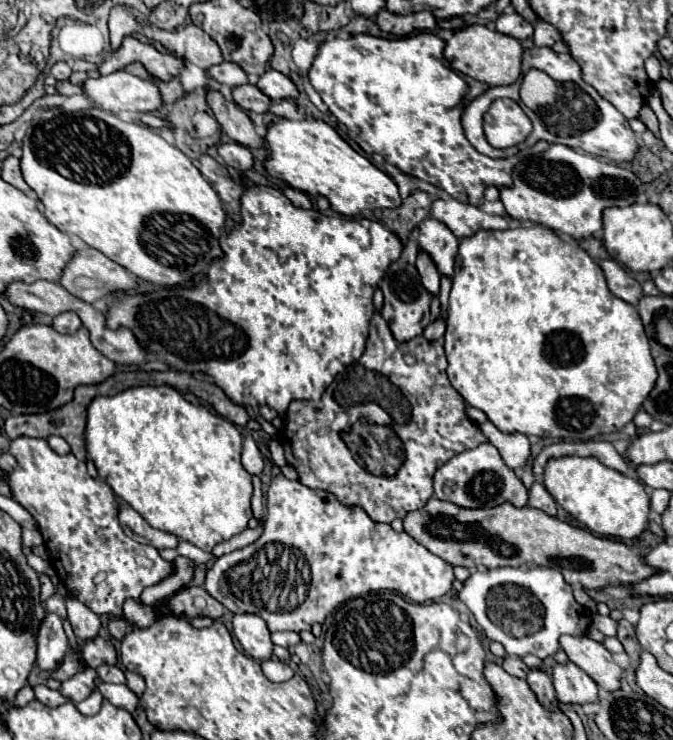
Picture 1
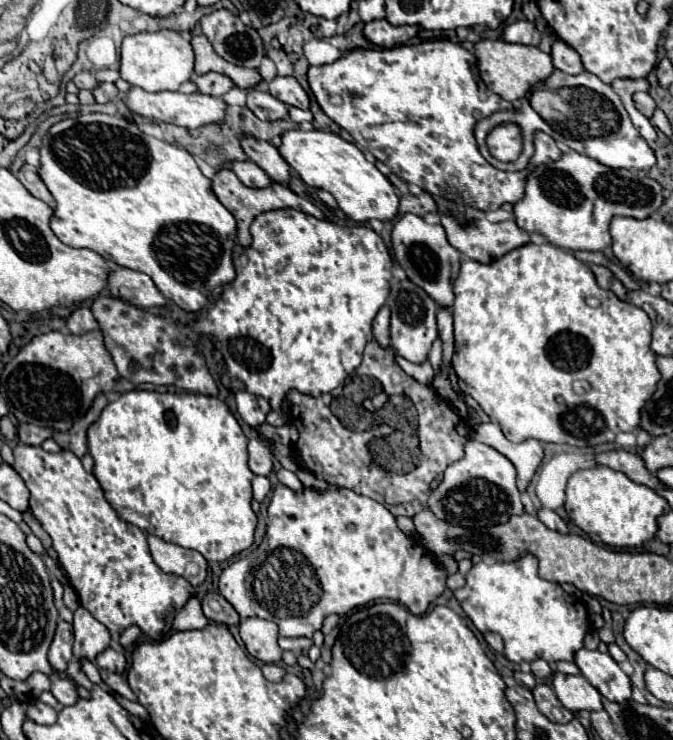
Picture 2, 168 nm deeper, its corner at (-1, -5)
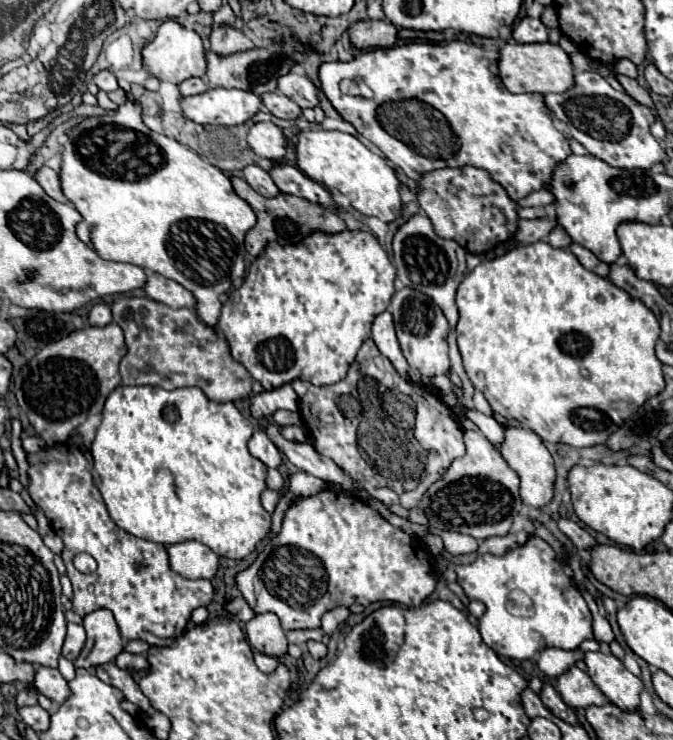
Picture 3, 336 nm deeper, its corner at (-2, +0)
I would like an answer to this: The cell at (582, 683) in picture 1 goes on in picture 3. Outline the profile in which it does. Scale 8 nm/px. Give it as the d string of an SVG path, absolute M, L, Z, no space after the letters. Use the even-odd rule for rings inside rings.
M576 665L570 667L564 675L560 675L556 679L556 687L558 687L560 697L566 701L566 705L570 705L574 709L606 703L604 693L594 685L594 681L588 677L588 673L578 669Z

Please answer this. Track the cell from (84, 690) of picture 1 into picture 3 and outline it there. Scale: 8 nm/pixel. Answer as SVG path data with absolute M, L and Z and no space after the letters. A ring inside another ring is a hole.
M42 665L36 669L34 687L36 687L38 693L46 695L56 705L62 705L68 699L68 695L70 695L68 683L60 675L60 671L58 669L50 669L50 667L42 667Z

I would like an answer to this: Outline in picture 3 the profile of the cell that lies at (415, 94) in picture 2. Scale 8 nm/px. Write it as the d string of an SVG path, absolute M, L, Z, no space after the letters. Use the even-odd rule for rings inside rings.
M408 43L390 49L372 49L356 55L348 63L324 63L320 67L320 81L322 91L334 109L414 181L440 167L474 165L478 169L486 169L494 181L508 191L510 199L520 201L532 191L546 187L552 181L556 165L566 161L572 153L564 133L554 127L544 97L538 93L514 95L504 89L498 75L498 51L486 51L474 43ZM342 79L364 81L374 91L374 99L342 95ZM394 97L422 97L422 101L430 101L430 105L442 109L442 113L450 117L454 133L460 137L458 153L446 161L426 161L426 157L410 153L402 141L386 137L378 121L374 121L374 109L382 105L382 101L394 101Z

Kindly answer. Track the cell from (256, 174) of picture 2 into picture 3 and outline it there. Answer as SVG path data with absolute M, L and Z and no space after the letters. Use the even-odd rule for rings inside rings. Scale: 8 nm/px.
M250 165L250 167L244 169L244 179L248 181L248 185L254 191L258 191L264 197L276 197L280 193L278 187L274 185L272 177L268 175L268 171L264 171L264 169L256 167L256 165Z

